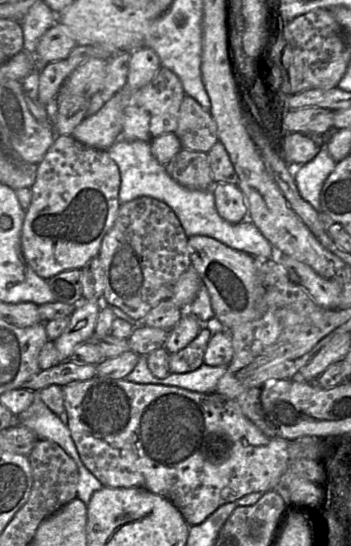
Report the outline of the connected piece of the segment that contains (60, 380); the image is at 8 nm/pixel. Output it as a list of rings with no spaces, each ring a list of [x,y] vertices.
[[[70,360],[49,369],[40,370],[34,377],[22,384],[22,388],[38,392],[49,385],[61,387],[74,382],[89,380],[96,376],[96,365],[78,365]]]

